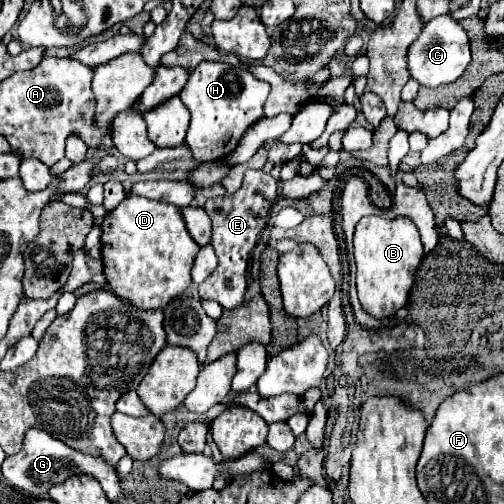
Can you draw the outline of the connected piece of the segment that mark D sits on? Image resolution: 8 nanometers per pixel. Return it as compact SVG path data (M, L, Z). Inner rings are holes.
M126 196L102 222L102 264L110 290L134 308L168 306L192 284L192 266L200 246L188 234L180 208L142 196Z

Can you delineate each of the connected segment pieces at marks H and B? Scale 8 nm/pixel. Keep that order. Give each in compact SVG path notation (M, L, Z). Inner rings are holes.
M200 62L180 92L180 100L190 110L192 120L186 134L186 144L190 146L196 162L214 162L230 154L242 134L260 118L264 118L262 106L268 98L270 84L254 78L248 70L230 66L226 62Z
M366 216L358 222L354 232L354 258L356 258L356 286L364 310L374 318L386 318L402 308L414 284L414 272L422 260L424 248L416 224L406 216L386 220Z

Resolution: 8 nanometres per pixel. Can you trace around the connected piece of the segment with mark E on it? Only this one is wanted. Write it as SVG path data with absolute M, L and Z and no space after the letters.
M290 160L284 164L280 180L276 180L272 174L264 170L246 170L244 180L240 190L236 190L230 198L216 198L216 200L206 200L204 210L208 212L212 220L212 246L218 256L218 268L214 274L204 280L198 286L198 292L202 298L216 300L222 308L236 308L244 300L244 290L246 290L246 266L248 266L248 256L252 248L256 246L262 228L268 222L268 210L278 198L278 184L284 180L290 180L292 176L298 174L298 162Z

